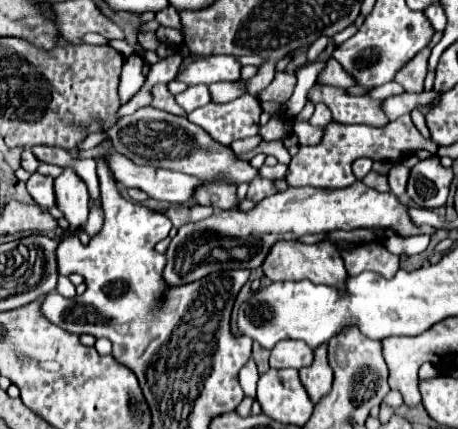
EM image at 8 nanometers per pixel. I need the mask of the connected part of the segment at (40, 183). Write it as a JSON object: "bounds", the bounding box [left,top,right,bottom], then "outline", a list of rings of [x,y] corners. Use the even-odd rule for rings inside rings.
{"bounds":[27,173,57,209],"outline":[[[33,173],[31,179],[27,181],[27,191],[33,197],[33,201],[39,207],[43,207],[43,209],[51,209],[51,207],[57,205],[57,201],[55,201],[55,189],[53,189],[53,177]]]}

